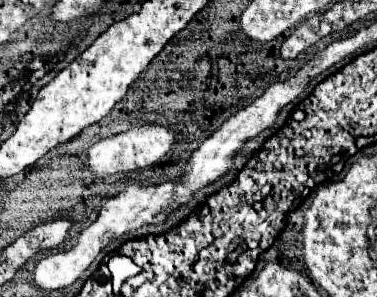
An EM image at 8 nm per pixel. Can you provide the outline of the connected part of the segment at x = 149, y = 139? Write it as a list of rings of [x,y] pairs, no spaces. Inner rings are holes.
[[[141,125],[141,127],[133,127],[125,133],[101,139],[99,143],[95,143],[89,151],[87,151],[87,161],[85,165],[99,177],[105,179],[109,175],[115,173],[129,173],[129,171],[139,171],[139,169],[147,169],[155,163],[159,163],[167,151],[171,149],[175,141],[175,133],[169,131],[167,127],[161,125]]]

